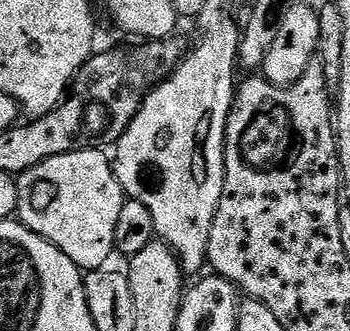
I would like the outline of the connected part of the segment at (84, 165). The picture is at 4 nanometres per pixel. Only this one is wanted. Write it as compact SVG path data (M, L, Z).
M97 147L73 149L70 153L39 162L16 178L16 216L21 224L59 247L59 251L63 251L63 255L67 255L67 259L75 262L82 271L92 271L110 264L109 256L115 253L115 226L119 224L119 211L123 211L123 203L127 199L113 170L112 160L108 156L104 157L100 151Z

